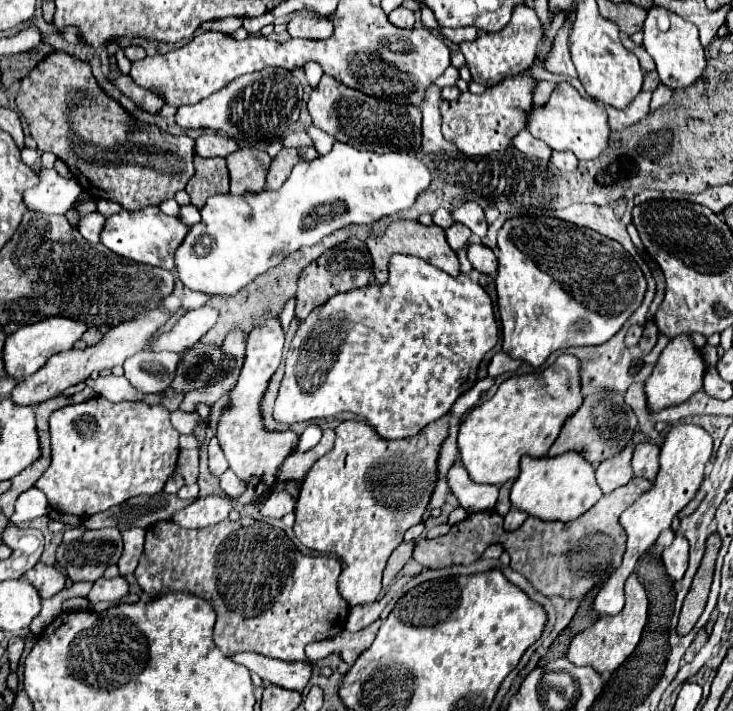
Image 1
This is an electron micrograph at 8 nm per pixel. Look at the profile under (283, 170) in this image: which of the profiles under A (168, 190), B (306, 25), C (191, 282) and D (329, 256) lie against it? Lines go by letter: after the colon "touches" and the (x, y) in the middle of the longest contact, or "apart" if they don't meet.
A: apart
B: apart
C: touches (291, 172)
D: apart

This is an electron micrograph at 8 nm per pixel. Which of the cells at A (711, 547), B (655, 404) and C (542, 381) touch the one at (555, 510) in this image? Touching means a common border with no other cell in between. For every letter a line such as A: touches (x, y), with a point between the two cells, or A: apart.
A: apart
B: apart
C: touches (530, 456)

